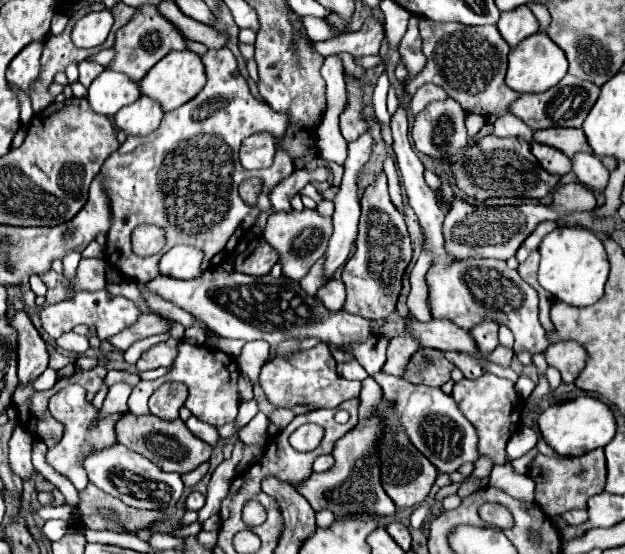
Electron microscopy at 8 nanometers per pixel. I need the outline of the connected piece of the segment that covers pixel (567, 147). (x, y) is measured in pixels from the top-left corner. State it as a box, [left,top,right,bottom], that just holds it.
[534,129,590,157]

